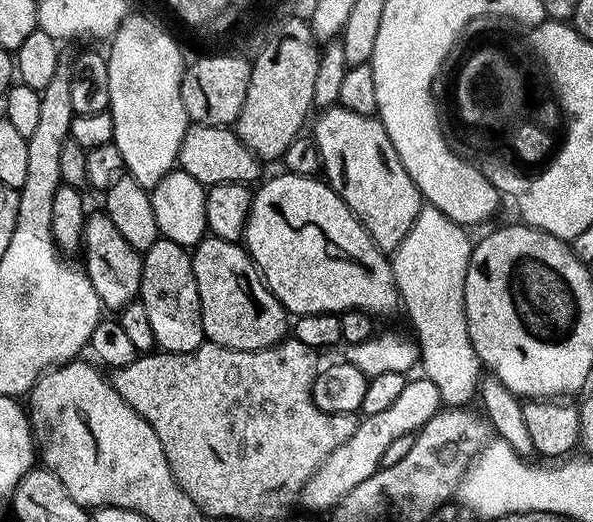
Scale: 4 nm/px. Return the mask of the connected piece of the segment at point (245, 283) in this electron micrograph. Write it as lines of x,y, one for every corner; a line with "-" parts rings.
207,237
193,248
192,258
202,306
203,333
209,342
241,351
265,351
287,338
288,312
262,278
245,246

